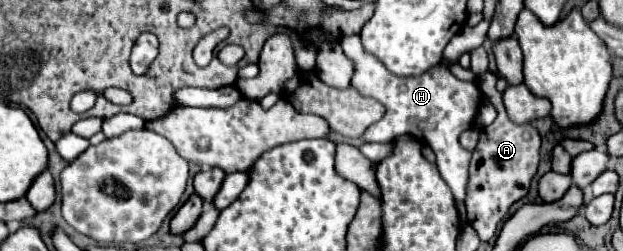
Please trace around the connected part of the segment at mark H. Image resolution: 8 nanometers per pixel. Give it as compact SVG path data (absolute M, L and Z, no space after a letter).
M347 36L341 40L341 46L345 54L355 62L355 74L351 84L363 94L379 100L387 112L385 116L373 124L363 134L363 140L367 142L391 142L397 136L413 136L417 140L427 142L435 156L437 156L437 168L451 188L455 200L465 200L465 186L469 176L469 164L471 152L463 150L459 144L459 134L469 130L473 126L477 108L481 104L481 90L477 82L463 82L455 78L445 64L435 64L429 68L429 72L423 72L421 76L393 76L375 56L363 50L359 36Z

